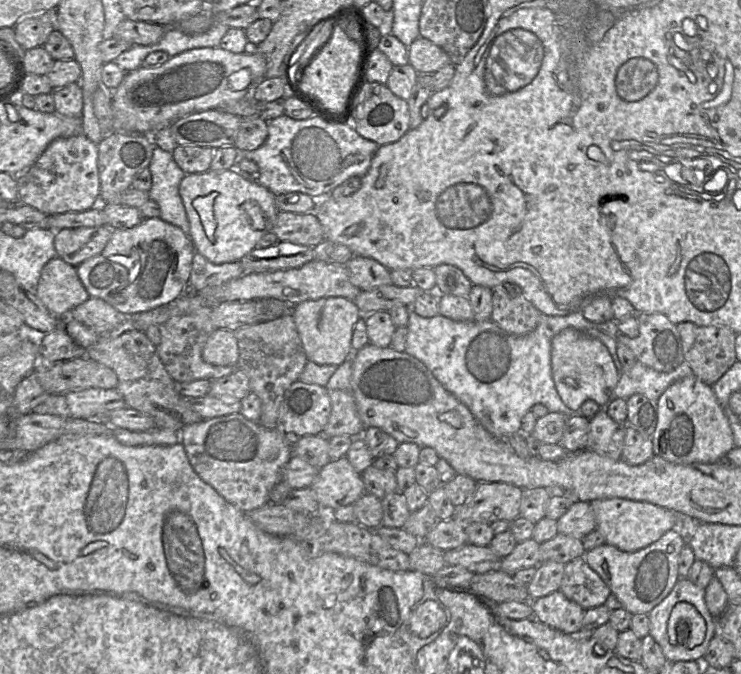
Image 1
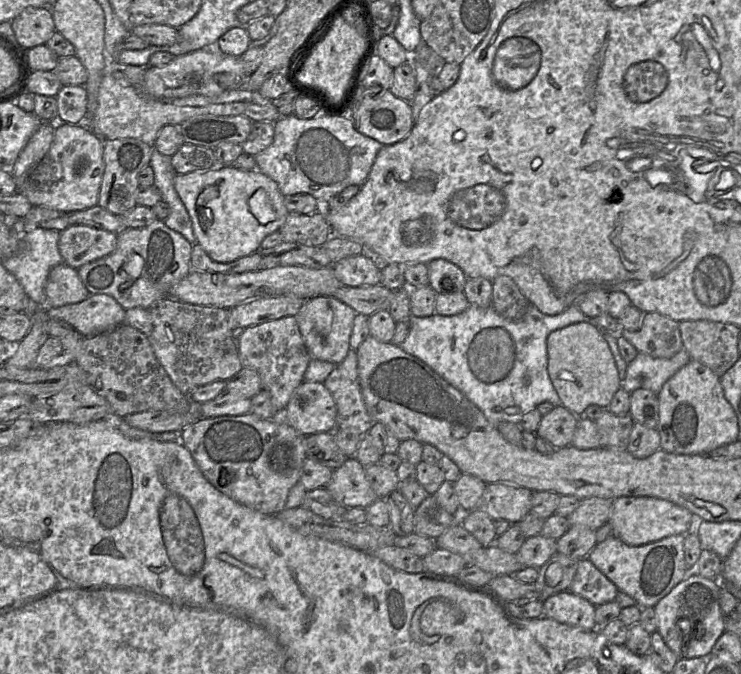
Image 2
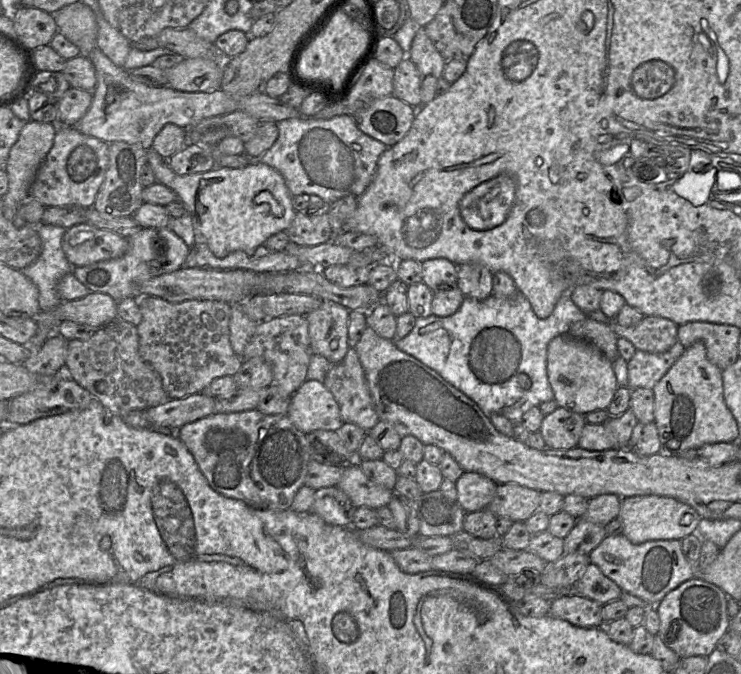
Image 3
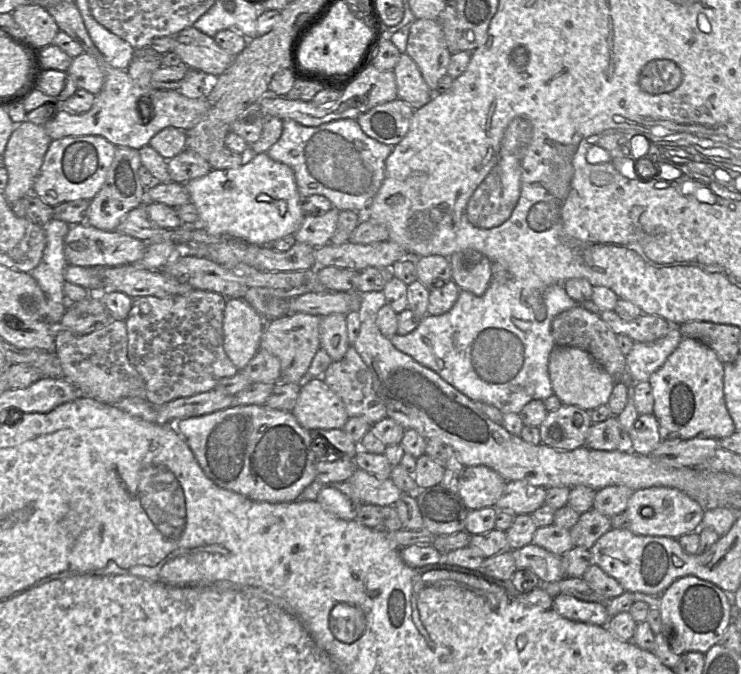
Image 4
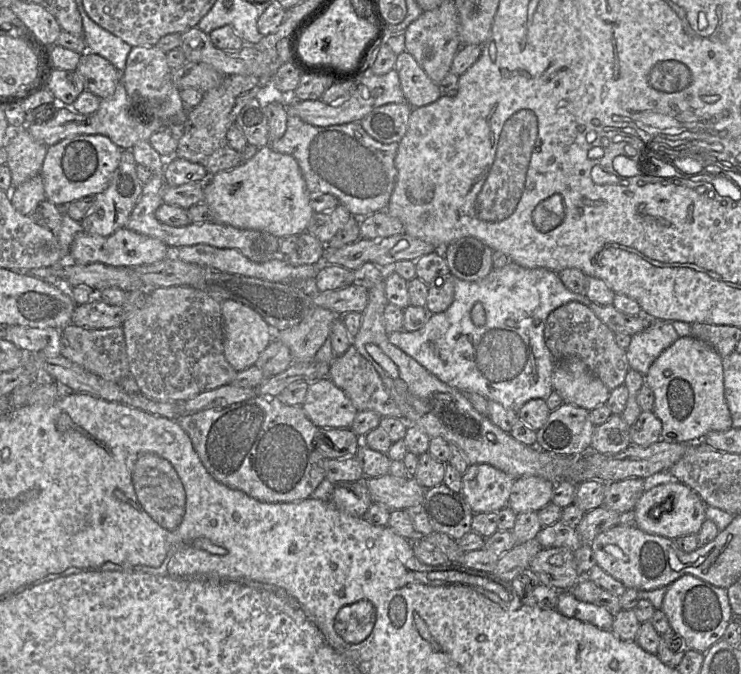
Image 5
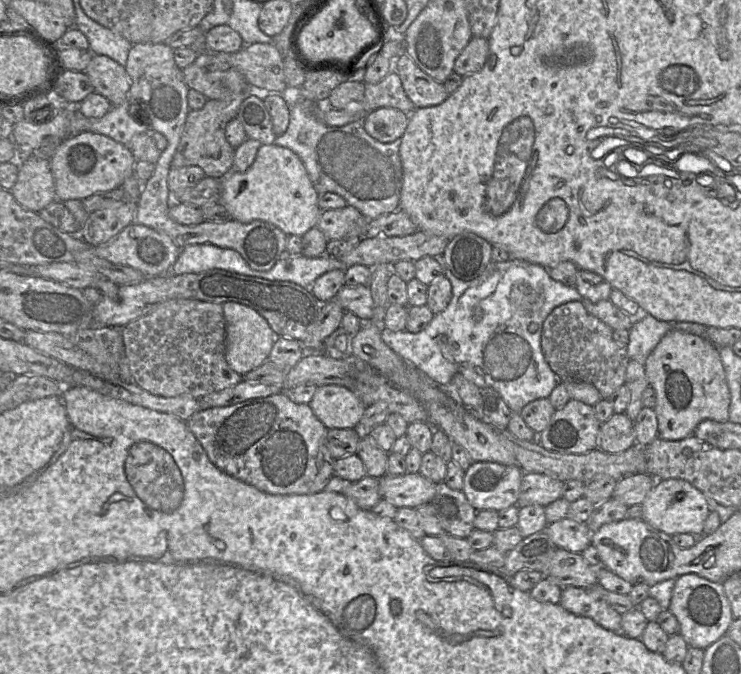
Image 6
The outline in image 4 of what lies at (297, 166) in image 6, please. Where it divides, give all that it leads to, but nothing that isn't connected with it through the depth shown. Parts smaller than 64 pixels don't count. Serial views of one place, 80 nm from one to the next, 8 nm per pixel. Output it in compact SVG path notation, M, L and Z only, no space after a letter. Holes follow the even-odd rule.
M266 152L246 157L246 162L238 167L211 169L206 175L184 185L190 202L198 211L198 225L211 235L230 236L255 245L271 245L284 236L294 235L305 216L293 170L288 165L270 158Z

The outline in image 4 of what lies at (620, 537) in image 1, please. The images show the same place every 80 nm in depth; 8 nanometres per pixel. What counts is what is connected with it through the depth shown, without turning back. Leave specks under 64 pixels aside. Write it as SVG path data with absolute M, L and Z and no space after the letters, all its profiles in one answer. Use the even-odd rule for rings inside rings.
M650 487L634 491L625 510L629 530L636 535L666 536L678 539L702 527L704 509L684 492L670 487Z

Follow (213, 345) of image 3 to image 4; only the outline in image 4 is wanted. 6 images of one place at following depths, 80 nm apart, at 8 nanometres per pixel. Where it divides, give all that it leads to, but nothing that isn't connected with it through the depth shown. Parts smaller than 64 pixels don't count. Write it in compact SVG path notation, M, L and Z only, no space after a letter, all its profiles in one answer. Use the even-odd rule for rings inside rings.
M193 289L183 295L175 295L166 298L144 296L133 300L132 309L125 320L128 336L127 355L129 362L137 370L137 372L141 375L145 382L145 400L150 404L158 407L177 398L189 397L198 393L210 391L215 388L220 379L231 377L239 371L229 359L223 348L223 319L227 301L227 299L223 295L212 291Z

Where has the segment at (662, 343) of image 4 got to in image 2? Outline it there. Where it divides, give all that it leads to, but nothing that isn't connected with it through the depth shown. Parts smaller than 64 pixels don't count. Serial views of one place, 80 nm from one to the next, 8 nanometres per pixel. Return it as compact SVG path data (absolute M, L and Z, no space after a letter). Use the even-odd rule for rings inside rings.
M684 346L671 358L652 357L638 352L635 359L627 363L620 386L629 393L643 388L658 394L664 383L690 360Z

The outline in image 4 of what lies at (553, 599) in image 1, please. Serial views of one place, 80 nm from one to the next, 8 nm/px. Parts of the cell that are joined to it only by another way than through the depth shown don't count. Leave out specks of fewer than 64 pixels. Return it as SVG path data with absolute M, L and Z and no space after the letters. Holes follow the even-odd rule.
M570 595L554 597L551 609L566 619L594 626L606 626L610 619L606 603L586 602Z

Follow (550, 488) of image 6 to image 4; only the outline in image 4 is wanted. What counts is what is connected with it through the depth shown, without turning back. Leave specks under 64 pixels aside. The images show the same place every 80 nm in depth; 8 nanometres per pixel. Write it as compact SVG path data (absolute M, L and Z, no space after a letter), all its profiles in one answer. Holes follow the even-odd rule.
M524 480L507 482L503 495L495 504L497 511L505 510L515 515L532 514L545 503L547 489Z

